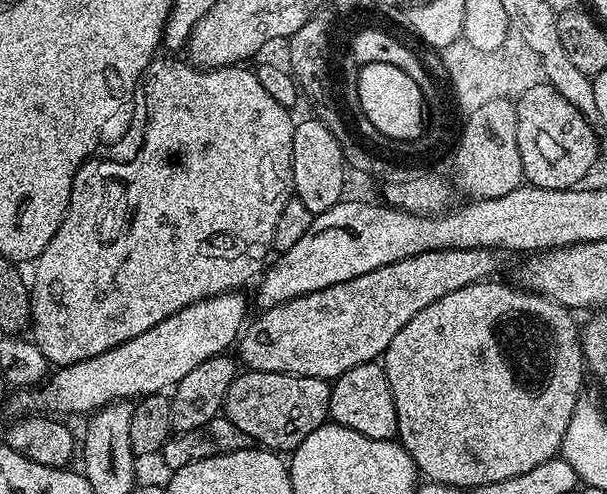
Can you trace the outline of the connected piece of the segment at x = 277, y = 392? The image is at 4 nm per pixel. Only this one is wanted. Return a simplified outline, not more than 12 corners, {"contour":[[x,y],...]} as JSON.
{"contour":[[246,370],[222,409],[293,452],[330,418],[325,378]]}

